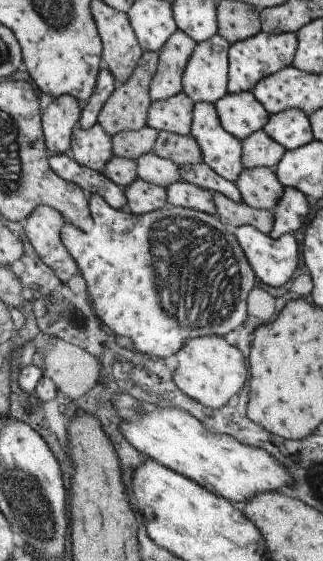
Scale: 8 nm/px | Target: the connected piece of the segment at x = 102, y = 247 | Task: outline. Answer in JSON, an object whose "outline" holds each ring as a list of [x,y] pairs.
{"outline":[[[92,194],[88,196],[89,211],[94,221],[93,230],[88,233],[82,231],[78,227],[66,221],[62,227],[61,241],[66,251],[72,255],[76,265],[78,265],[79,274],[82,275],[86,281],[87,294],[94,305],[94,313],[115,336],[124,336],[131,339],[134,348],[140,353],[148,354],[150,356],[158,357],[159,360],[165,359],[171,355],[178,353],[184,343],[188,339],[196,337],[204,337],[206,335],[218,335],[218,337],[226,337],[232,329],[236,329],[238,325],[243,325],[247,320],[247,298],[250,291],[256,285],[256,275],[252,267],[248,264],[236,237],[230,232],[220,221],[217,216],[202,213],[202,211],[194,211],[186,207],[176,207],[166,203],[165,207],[146,213],[144,215],[133,215],[127,210],[112,209],[100,195]]]}

